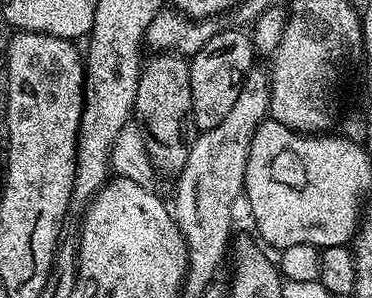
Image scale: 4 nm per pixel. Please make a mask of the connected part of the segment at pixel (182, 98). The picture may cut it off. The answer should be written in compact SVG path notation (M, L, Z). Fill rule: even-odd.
M156 52L152 59L143 63L140 79L138 80L138 92L136 93L135 121L138 123L146 144L146 152L150 156L153 167L169 176L175 176L186 168L186 160L190 156L190 148L194 148L194 140L197 136L194 124L194 100L190 100L190 68L189 59L183 54Z

